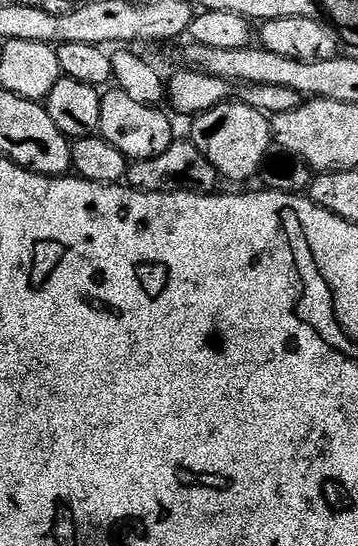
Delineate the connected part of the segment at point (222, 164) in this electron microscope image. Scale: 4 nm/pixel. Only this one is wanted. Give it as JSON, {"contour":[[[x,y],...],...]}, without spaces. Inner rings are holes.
{"contour":[[[231,99],[212,107],[207,113],[197,114],[193,121],[189,140],[206,156],[208,163],[216,167],[219,178],[246,181],[249,177],[259,176],[260,170],[267,164],[266,152],[270,145],[272,149],[272,121],[267,114],[248,107],[245,100]]]}

